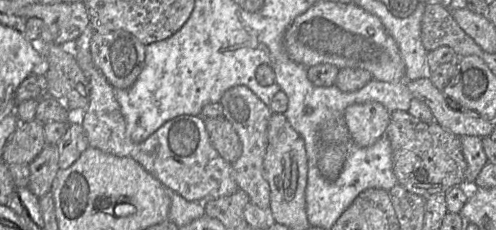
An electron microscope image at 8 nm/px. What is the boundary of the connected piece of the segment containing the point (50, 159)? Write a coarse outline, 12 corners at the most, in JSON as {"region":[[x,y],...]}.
{"region":[[46,144],[28,164],[28,188],[51,193],[60,170],[56,145]]}

